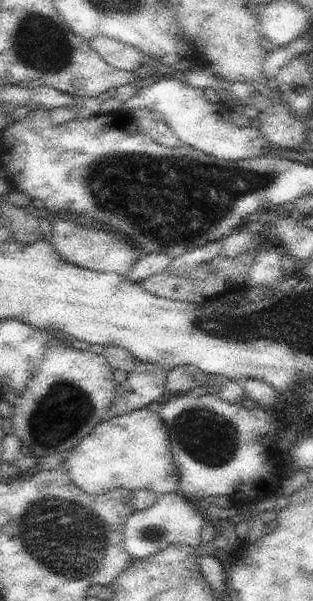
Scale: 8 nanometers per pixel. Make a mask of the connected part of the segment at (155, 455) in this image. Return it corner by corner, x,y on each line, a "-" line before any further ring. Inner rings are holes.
146,407
107,417
65,455
60,466
67,468
73,484
89,496
101,496
115,488
149,490
157,495
181,492
169,432
159,413

